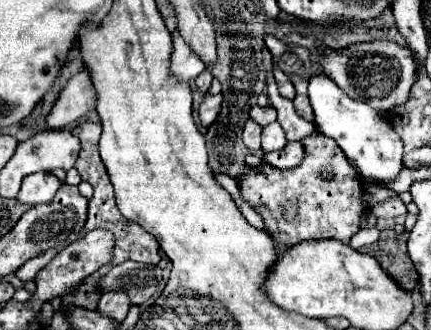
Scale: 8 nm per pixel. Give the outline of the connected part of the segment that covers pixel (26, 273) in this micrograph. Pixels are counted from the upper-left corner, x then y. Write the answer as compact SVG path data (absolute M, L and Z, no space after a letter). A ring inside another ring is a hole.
M51 250L49 252L45 252L45 254L41 254L39 258L33 258L33 260L29 260L27 264L23 264L21 266L21 270L17 272L17 278L19 280L23 280L23 282L29 282L29 280L35 280L35 276L37 276L37 272L47 264L47 262L51 262Z

